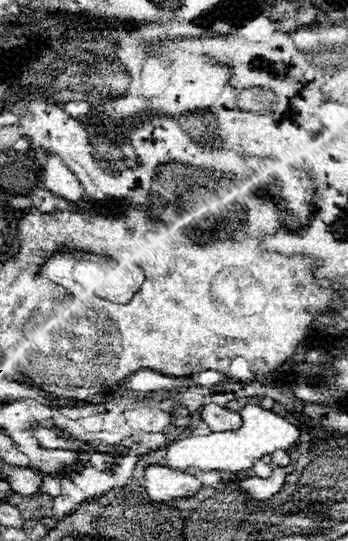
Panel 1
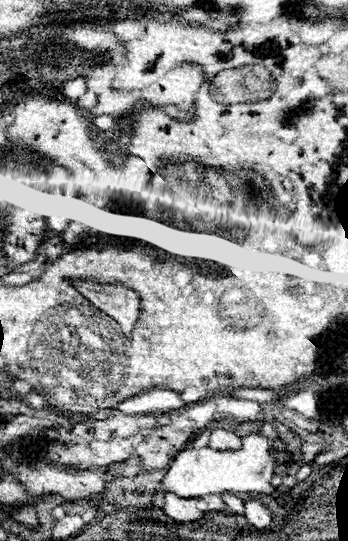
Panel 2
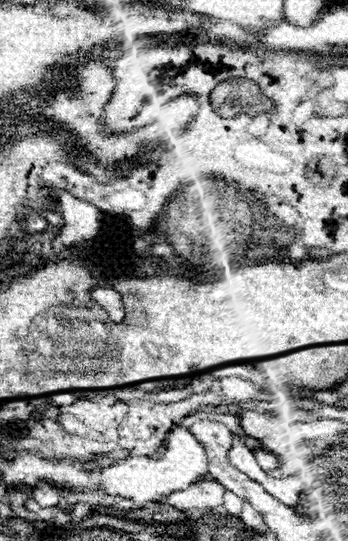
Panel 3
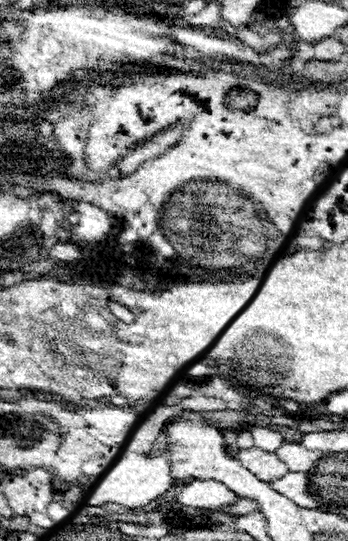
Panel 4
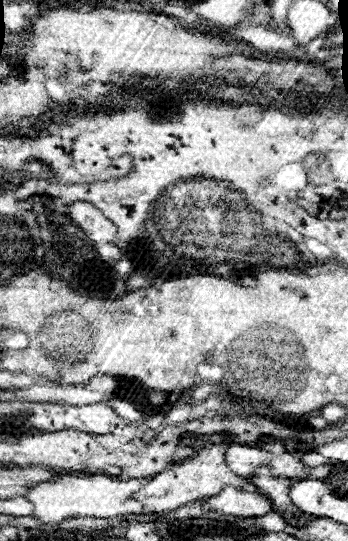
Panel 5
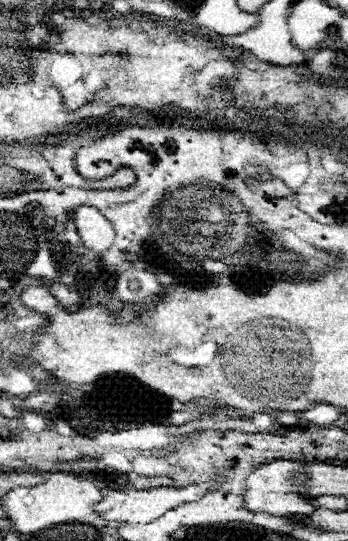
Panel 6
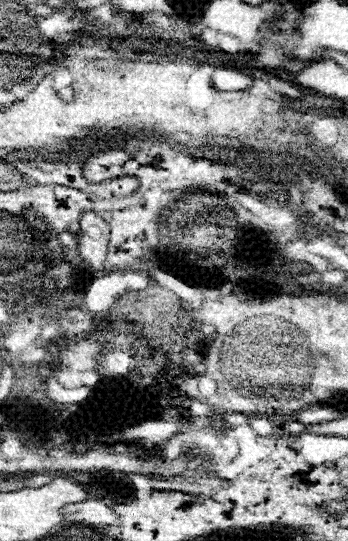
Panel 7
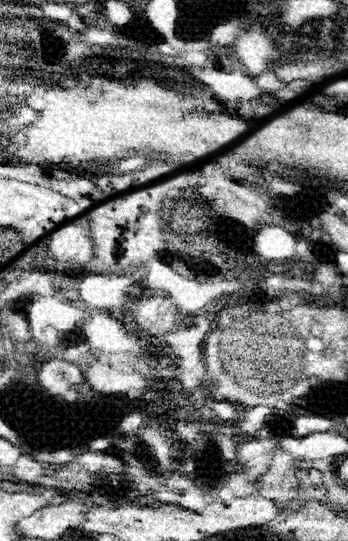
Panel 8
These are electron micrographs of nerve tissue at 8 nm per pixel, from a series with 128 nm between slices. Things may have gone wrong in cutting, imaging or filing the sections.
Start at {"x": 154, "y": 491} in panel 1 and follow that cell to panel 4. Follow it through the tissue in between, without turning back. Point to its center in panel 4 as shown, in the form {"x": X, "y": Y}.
{"x": 202, "y": 495}

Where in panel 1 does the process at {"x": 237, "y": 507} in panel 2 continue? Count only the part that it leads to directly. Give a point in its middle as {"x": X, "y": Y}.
{"x": 210, "y": 478}

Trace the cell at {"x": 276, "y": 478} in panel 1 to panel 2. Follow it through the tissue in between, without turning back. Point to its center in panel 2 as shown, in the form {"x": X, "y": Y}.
{"x": 259, "y": 516}

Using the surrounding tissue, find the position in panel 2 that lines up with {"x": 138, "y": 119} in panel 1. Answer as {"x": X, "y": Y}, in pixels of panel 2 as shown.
{"x": 133, "y": 99}

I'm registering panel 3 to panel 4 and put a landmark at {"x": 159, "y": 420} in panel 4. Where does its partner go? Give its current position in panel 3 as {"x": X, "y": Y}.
{"x": 171, "y": 426}

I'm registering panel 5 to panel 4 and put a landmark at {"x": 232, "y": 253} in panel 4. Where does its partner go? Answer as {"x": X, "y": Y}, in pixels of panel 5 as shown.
{"x": 226, "y": 247}

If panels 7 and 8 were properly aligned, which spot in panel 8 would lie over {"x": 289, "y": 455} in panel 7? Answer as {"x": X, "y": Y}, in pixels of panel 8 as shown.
{"x": 287, "y": 451}

